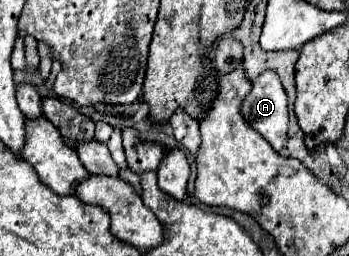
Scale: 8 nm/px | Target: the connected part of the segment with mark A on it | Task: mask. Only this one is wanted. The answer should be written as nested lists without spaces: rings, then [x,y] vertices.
[[[264,71],[252,83],[252,91],[244,97],[240,113],[276,151],[284,149],[286,139],[288,139],[288,135],[286,135],[288,133],[288,101],[286,101],[286,91],[284,91],[280,79],[276,77],[276,73]]]

